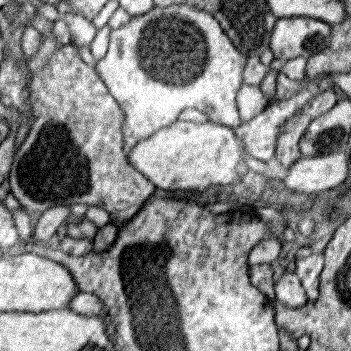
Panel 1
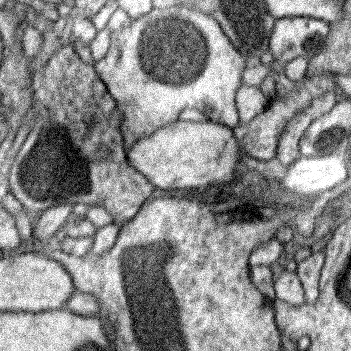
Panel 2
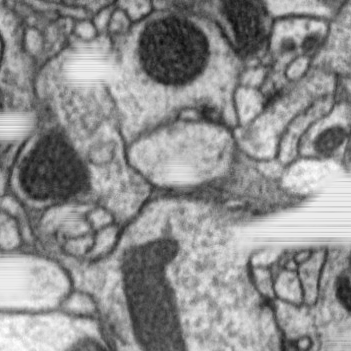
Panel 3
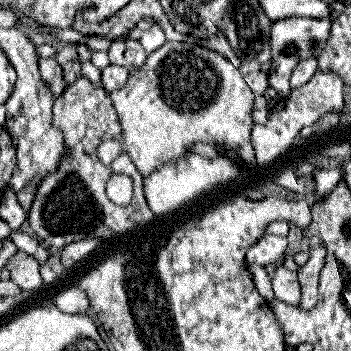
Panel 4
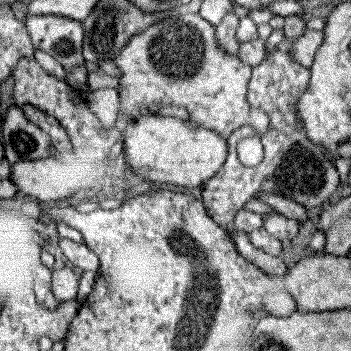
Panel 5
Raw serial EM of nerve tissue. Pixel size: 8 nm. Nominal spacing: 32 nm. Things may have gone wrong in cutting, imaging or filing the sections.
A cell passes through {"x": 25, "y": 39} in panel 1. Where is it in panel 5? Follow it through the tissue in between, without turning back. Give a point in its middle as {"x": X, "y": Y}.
{"x": 304, "y": 49}

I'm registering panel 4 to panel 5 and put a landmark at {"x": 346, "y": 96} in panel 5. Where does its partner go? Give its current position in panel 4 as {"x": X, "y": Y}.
{"x": 20, "y": 128}

